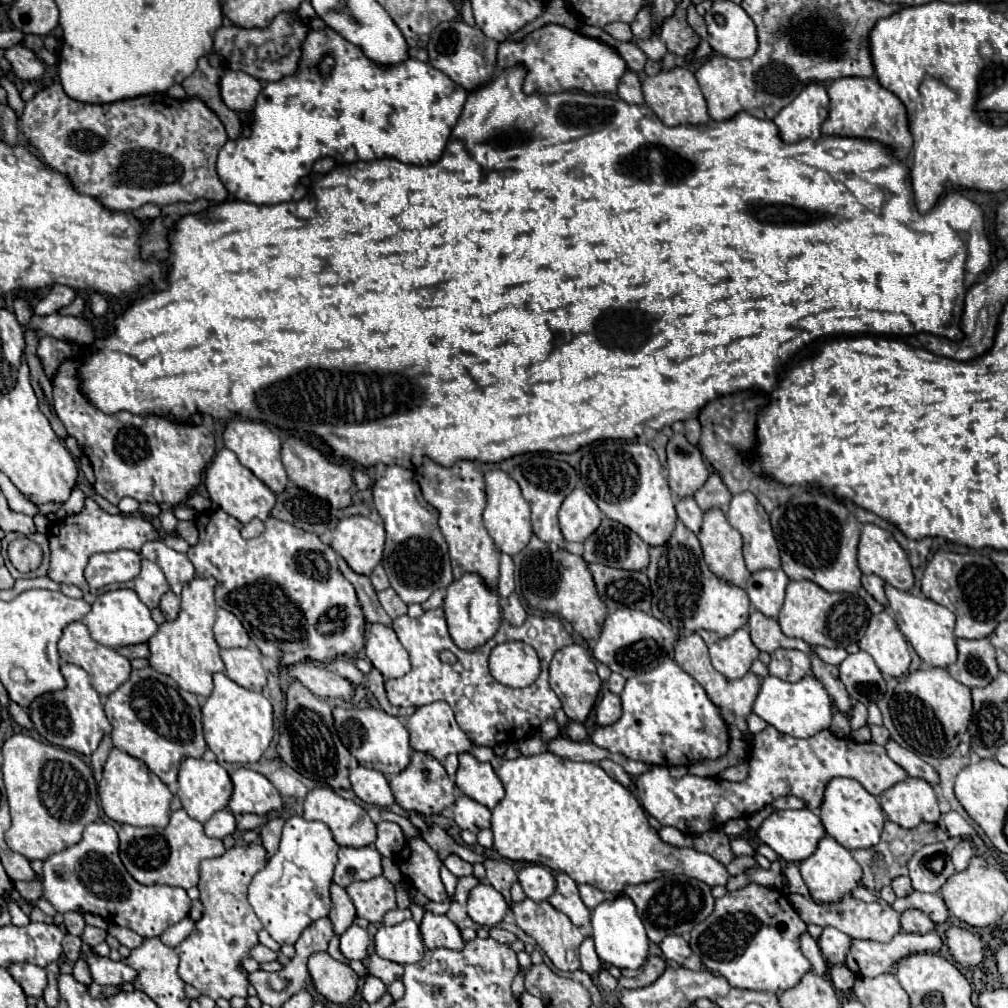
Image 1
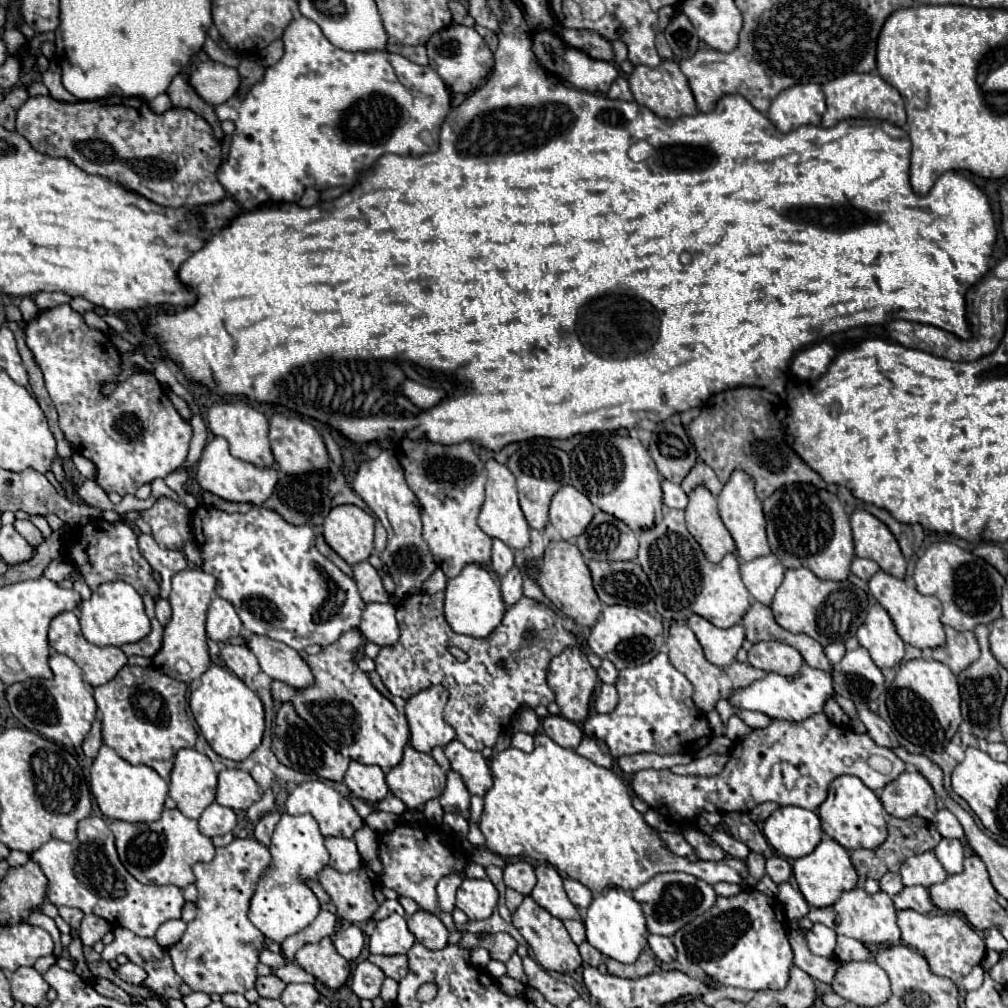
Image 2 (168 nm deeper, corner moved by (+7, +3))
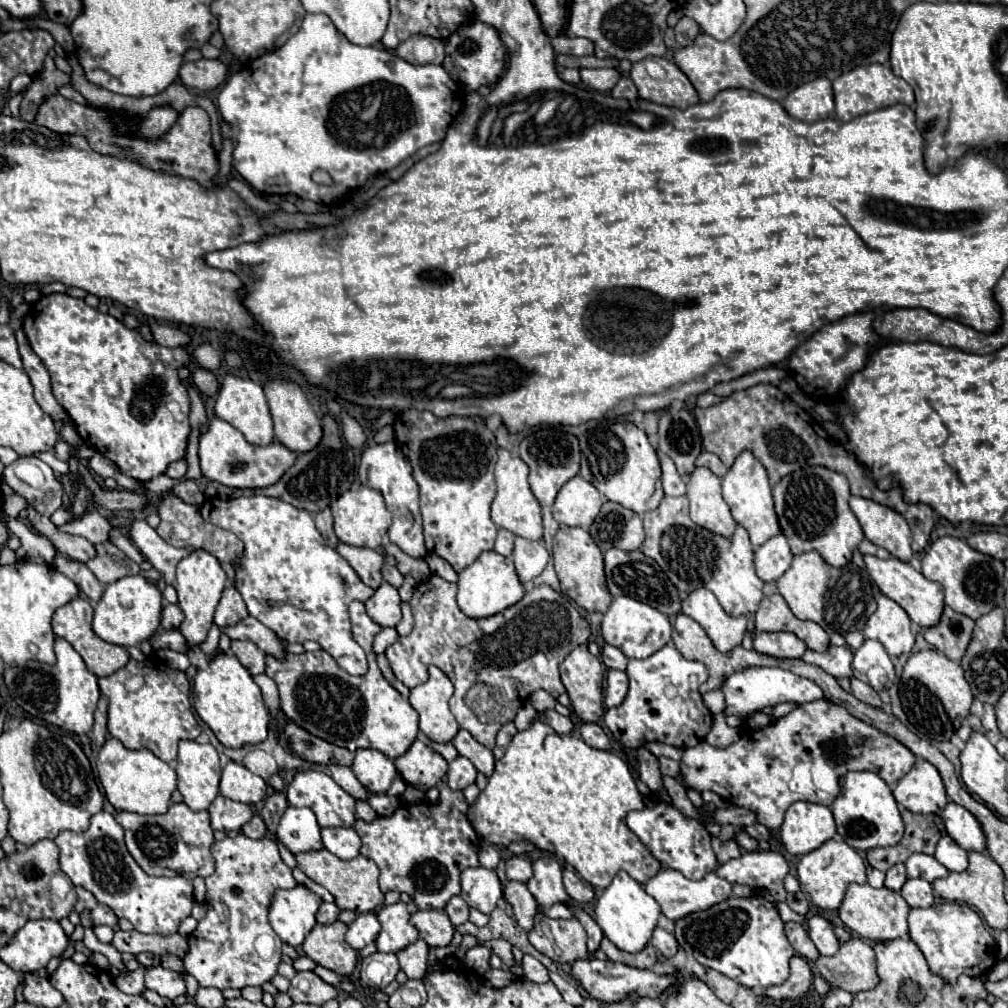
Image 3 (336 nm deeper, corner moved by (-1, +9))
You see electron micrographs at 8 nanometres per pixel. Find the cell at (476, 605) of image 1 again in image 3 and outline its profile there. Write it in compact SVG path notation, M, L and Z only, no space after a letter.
M495 551L481 553L475 563L465 567L459 573L457 587L459 587L457 605L471 619L487 619L491 615L503 613L505 609L509 609L511 605L515 605L523 597L523 585L515 573L513 559L511 557L507 559Z

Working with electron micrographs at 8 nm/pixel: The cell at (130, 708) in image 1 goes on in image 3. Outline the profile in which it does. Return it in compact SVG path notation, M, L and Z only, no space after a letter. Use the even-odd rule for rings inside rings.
M131 659L117 673L113 673L109 677L101 677L99 687L101 687L101 693L109 699L109 733L111 733L111 737L119 739L127 749L149 749L153 755L157 755L159 759L169 763L169 761L177 759L177 743L181 739L197 739L201 733L201 727L193 715L191 701L189 701L191 685L189 685L187 675L183 671L169 669L169 675L167 675L165 671L151 667L149 663L141 663L141 661ZM131 675L143 675L143 679L145 679L145 685L135 693L127 693L123 687L125 679L129 679Z

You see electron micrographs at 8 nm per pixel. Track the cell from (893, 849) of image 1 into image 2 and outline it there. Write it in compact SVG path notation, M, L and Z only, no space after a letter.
M889 817L887 819L887 827L889 827L889 837L887 837L887 841L881 847L877 847L877 849L855 849L855 851L851 851L851 863L853 863L853 867L857 869L857 873L861 877L881 879L887 871L899 871L901 863L907 857L919 855L919 853L925 853L925 851L931 851L942 839L933 824L930 821L921 819L921 817L909 817L909 819Z

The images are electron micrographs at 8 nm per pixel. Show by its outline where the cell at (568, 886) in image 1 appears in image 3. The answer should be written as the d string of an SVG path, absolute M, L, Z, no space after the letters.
M541 857L533 863L533 877L527 881L527 887L541 907L547 909L555 903L571 901L565 893L561 873L561 865L553 857Z

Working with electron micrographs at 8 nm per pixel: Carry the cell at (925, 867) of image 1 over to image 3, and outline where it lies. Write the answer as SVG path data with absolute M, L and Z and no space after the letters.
M915 853L905 861L907 867L907 875L909 877L919 877L919 879L927 879L929 883L933 883L939 877L947 877L949 871L947 867L943 867L933 855L925 855L925 853Z

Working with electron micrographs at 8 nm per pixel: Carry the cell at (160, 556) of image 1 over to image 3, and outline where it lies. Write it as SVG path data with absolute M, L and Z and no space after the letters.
M135 521L131 527L131 539L143 553L143 557L163 573L165 583L173 585L175 583L175 567L177 563L189 555L187 549L173 547L165 543L153 527L149 527L145 521Z

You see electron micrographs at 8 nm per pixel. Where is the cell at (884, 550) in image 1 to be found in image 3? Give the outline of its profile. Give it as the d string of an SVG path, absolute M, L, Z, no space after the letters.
M851 497L849 505L871 543L887 549L901 561L909 561L913 557L911 531L899 513L865 497Z

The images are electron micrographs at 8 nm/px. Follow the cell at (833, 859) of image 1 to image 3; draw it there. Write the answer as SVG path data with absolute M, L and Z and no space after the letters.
M829 839L819 849L801 857L801 861L797 865L797 879L801 883L801 889L811 897L811 901L819 909L833 911L841 905L849 883L865 883L867 881L865 879L865 861L843 839Z

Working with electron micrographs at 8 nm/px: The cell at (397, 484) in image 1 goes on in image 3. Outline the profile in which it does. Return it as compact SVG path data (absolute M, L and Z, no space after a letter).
M381 443L367 447L365 453L361 455L359 463L359 479L365 487L375 489L383 495L387 509L393 515L393 523L389 527L389 539L401 547L409 557L423 559L427 555L425 541L423 541L423 525L421 525L421 511L419 511L419 485L413 479L411 465L403 451L399 451L397 443Z

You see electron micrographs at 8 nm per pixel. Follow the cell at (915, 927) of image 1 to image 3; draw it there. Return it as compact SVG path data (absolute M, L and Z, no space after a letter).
M939 903L909 911L909 935L925 955L933 973L955 983L961 973L981 977L997 963L997 943L981 917L963 903Z

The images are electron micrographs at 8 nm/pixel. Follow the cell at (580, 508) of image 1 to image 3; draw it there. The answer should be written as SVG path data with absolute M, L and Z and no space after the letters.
M575 475L557 493L557 499L553 503L553 517L561 525L587 529L599 515L601 505L601 493L589 481Z

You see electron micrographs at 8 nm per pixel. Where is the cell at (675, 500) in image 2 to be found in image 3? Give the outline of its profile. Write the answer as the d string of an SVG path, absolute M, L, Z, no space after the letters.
M659 453L659 461L661 461L661 469L663 469L663 489L665 495L677 497L677 495L685 495L687 493L687 485L683 483L681 475L675 471L675 463L671 463L671 459L663 453Z

